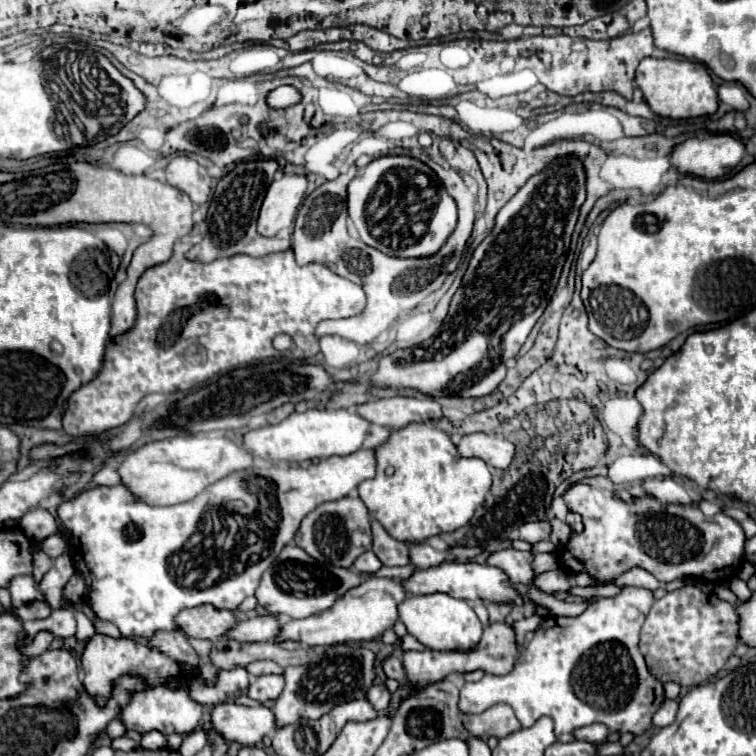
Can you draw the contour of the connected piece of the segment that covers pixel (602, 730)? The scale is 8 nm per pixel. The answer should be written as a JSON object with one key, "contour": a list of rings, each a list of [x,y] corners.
{"contour":[[[589,724],[589,726],[573,730],[573,736],[577,740],[587,740],[587,742],[595,742],[595,744],[601,744],[607,738],[607,734],[609,732],[603,724]]]}

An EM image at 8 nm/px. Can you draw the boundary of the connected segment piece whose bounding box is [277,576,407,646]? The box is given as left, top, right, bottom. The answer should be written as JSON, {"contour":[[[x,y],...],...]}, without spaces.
{"contour":[[[371,576],[361,586],[353,588],[353,592],[347,592],[341,600],[337,600],[333,608],[317,616],[285,622],[285,632],[281,632],[277,640],[295,640],[307,646],[329,646],[347,640],[375,640],[381,638],[385,630],[395,626],[395,622],[399,620],[397,606],[405,598],[407,598],[407,590],[399,580]]]}

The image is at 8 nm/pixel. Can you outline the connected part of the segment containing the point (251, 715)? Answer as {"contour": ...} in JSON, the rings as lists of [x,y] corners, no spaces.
{"contour":[[[233,702],[217,704],[211,714],[213,728],[219,730],[227,740],[253,746],[277,728],[275,712],[267,706],[237,706]]]}

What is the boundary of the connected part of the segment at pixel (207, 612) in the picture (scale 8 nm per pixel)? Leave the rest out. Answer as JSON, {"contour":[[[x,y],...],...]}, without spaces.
{"contour":[[[209,604],[189,608],[177,616],[179,630],[191,638],[205,638],[211,642],[227,636],[227,632],[233,630],[237,622],[239,620],[231,610],[217,610]]]}

